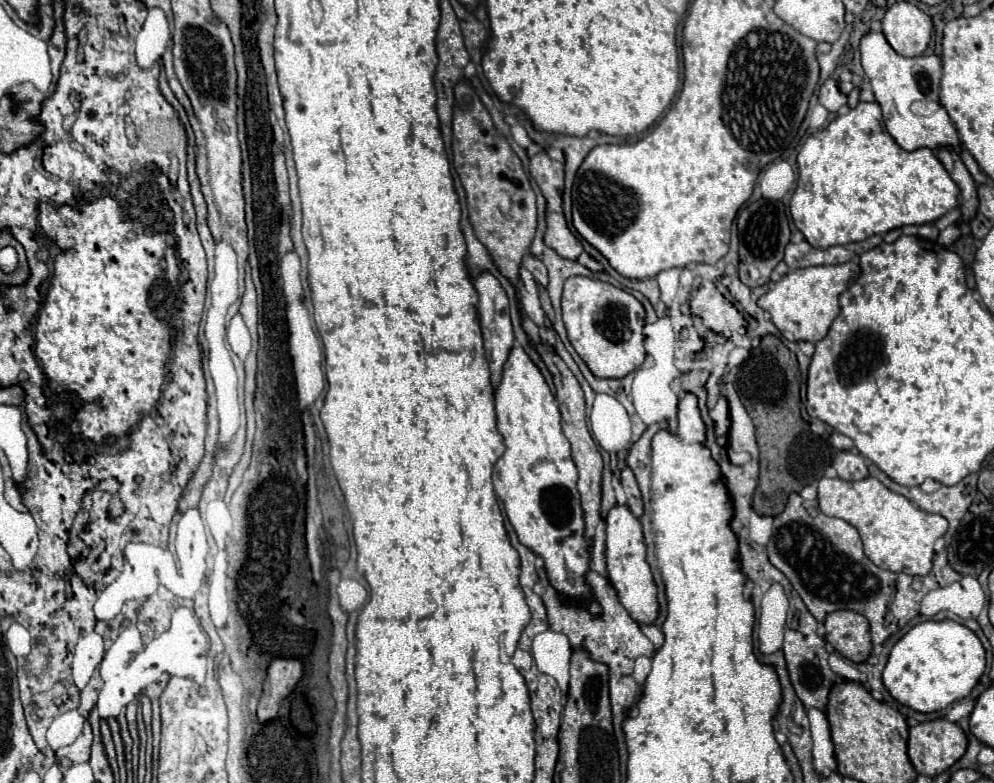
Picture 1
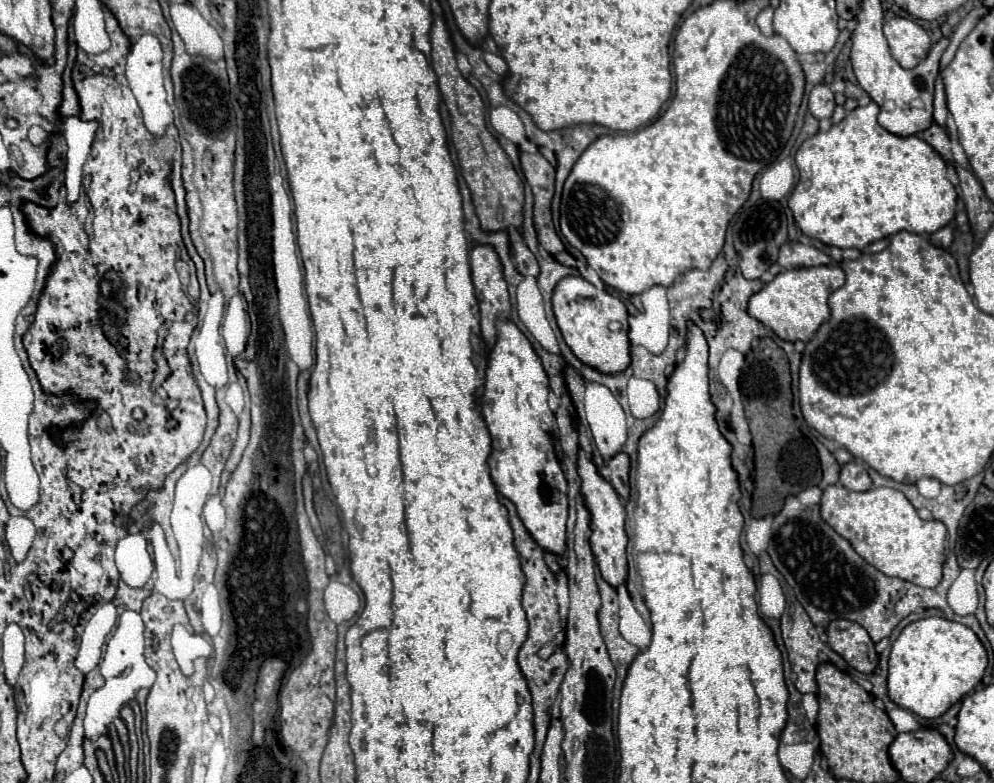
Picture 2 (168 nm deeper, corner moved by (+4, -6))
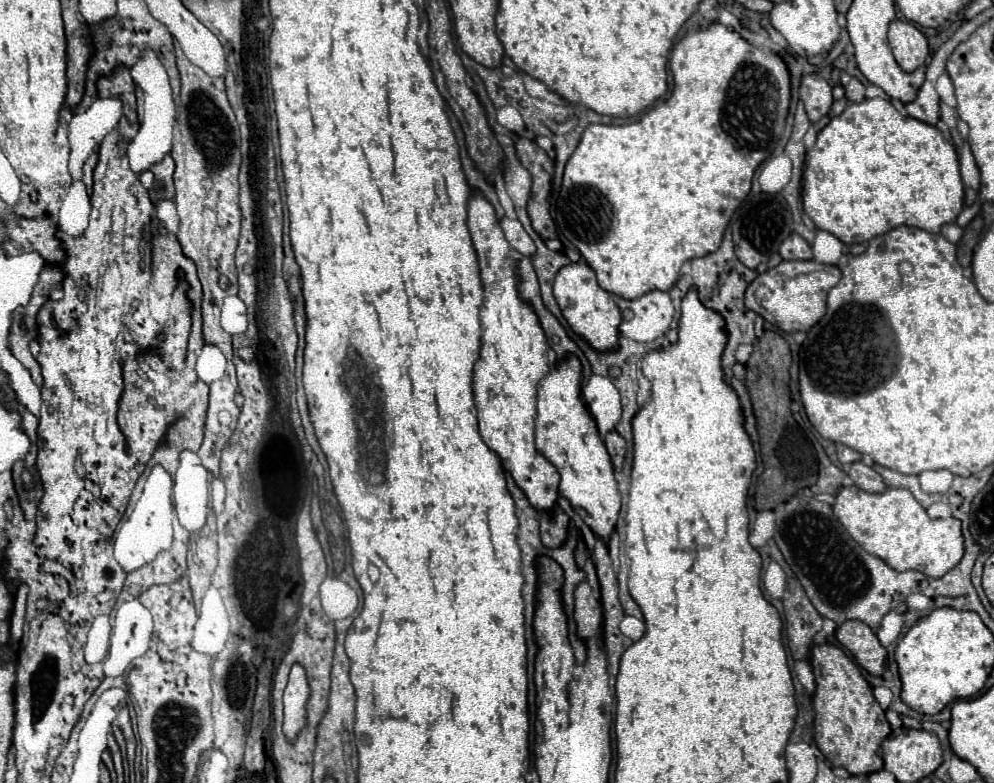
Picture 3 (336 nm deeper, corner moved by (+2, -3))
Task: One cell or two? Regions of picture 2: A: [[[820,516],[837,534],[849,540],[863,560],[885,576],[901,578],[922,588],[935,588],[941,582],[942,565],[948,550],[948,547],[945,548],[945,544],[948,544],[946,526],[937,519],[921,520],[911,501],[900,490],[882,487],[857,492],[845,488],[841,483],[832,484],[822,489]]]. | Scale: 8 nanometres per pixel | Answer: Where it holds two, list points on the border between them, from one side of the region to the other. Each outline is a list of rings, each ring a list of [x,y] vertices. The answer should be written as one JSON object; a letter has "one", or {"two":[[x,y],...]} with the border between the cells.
{"A":"one"}

